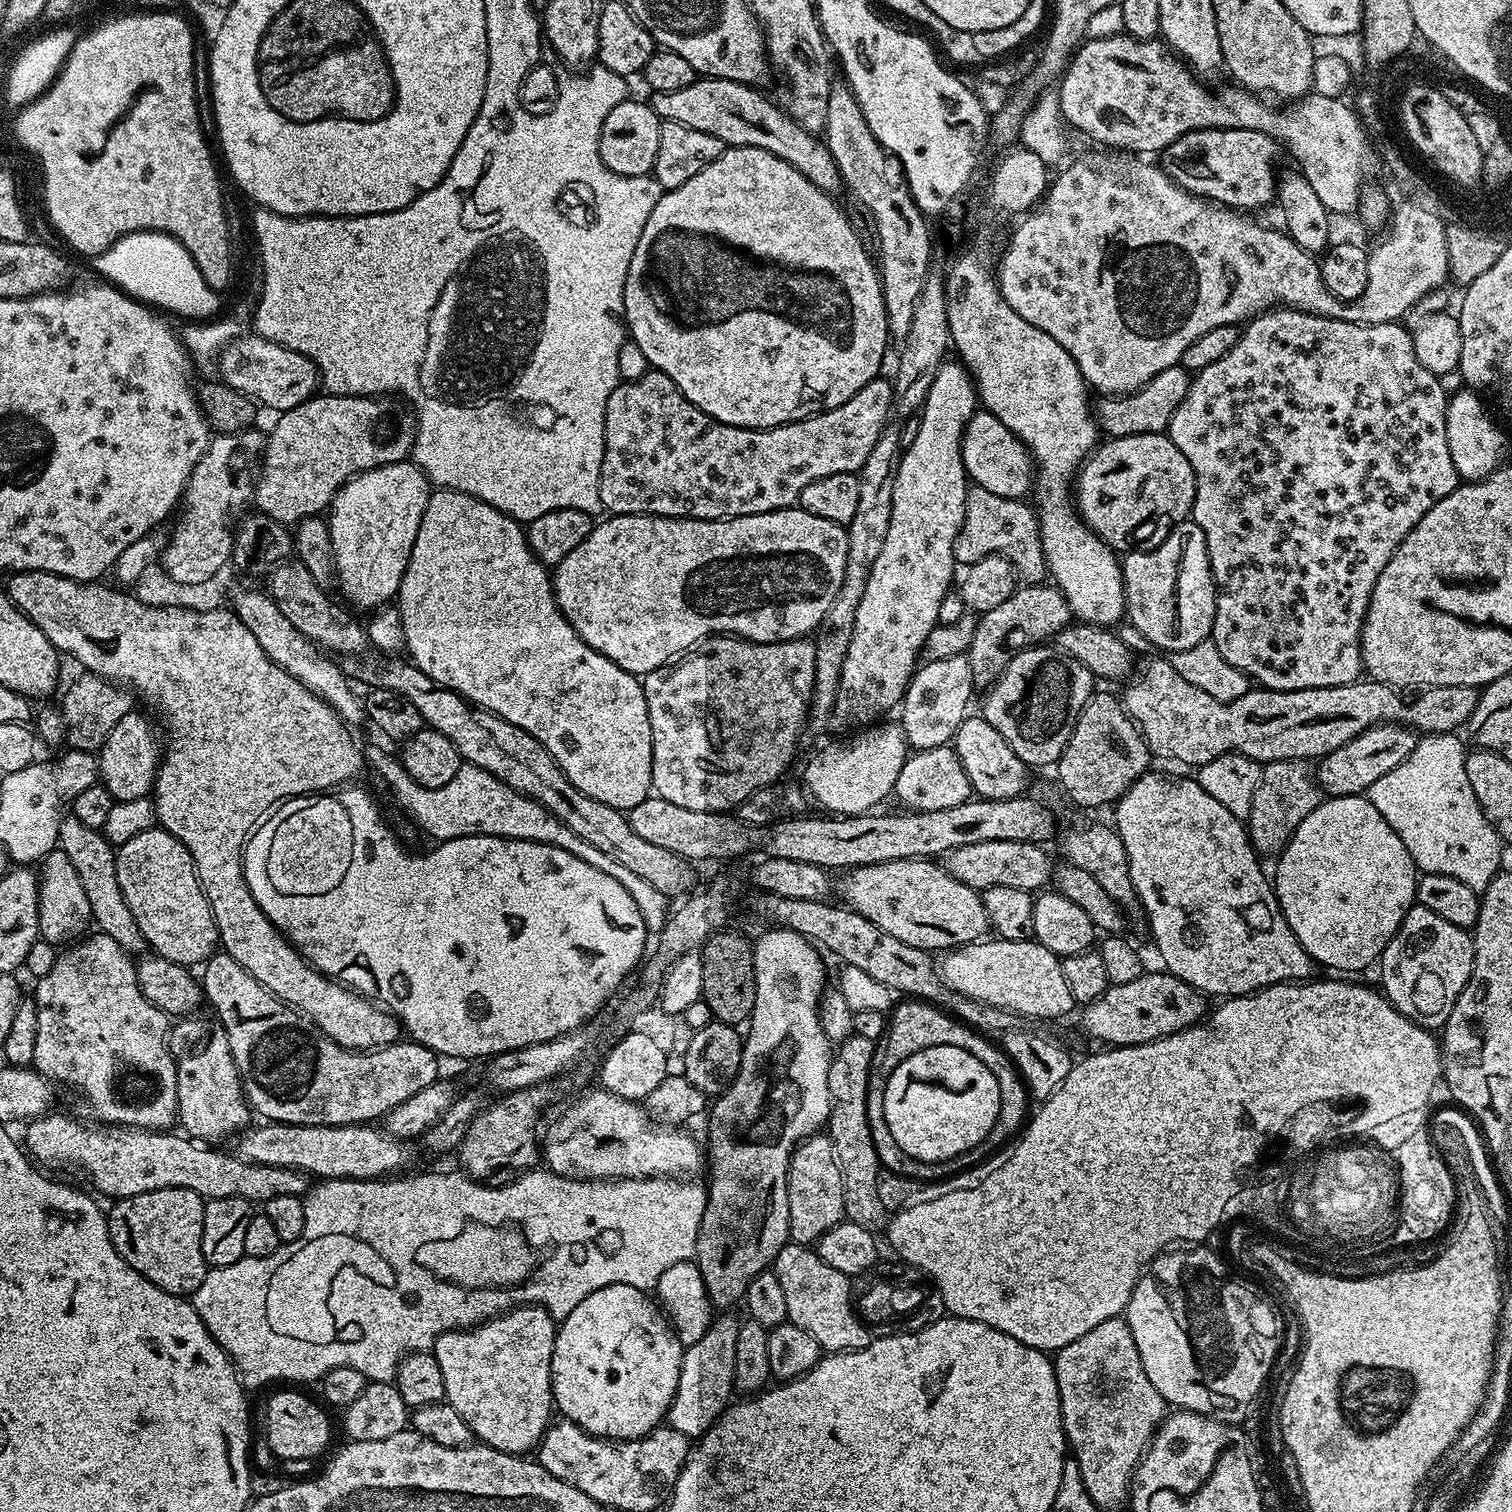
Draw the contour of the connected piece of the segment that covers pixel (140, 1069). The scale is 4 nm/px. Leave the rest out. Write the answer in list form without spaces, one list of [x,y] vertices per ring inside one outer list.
[[[99,930],[85,935],[79,942],[65,947],[57,955],[54,966],[50,966],[50,974],[39,977],[34,993],[36,1002],[36,1013],[38,1014],[38,1042],[34,1042],[34,1058],[32,1064],[37,1072],[47,1076],[49,1080],[57,1085],[65,1084],[68,1088],[80,1092],[82,1099],[88,1103],[88,1108],[92,1111],[91,1119],[104,1126],[123,1126],[126,1128],[146,1128],[149,1130],[168,1130],[173,1127],[176,1115],[176,1061],[172,1059],[171,1052],[168,1051],[168,1033],[170,1031],[170,1018],[158,1006],[154,1006],[142,994],[138,986],[136,977],[136,965],[133,957],[114,942],[105,932]]]

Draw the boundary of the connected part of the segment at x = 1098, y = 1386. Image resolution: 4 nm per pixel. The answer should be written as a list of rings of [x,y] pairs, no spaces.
[[[1120,1316],[1094,1326],[1094,1330],[1082,1334],[1082,1338],[1074,1338],[1070,1346],[1062,1346],[1055,1353],[1054,1367],[1064,1438],[1071,1459],[1076,1460],[1081,1471],[1086,1492],[1101,1510],[1120,1508],[1123,1504],[1125,1507],[1130,1500],[1132,1475],[1166,1415],[1162,1394],[1154,1390],[1150,1378],[1146,1378],[1146,1370],[1142,1370],[1142,1358],[1138,1354],[1138,1346],[1134,1346],[1134,1334],[1130,1334],[1130,1326]]]

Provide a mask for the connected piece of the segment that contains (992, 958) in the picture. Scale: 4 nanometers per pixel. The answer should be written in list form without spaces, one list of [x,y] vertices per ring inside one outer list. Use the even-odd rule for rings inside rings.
[[[999,938],[981,939],[974,944],[963,944],[943,953],[944,961],[939,961],[938,971],[943,984],[959,996],[974,998],[983,1004],[1001,1008],[1017,1017],[1029,1016],[1032,1020],[1056,1020],[1067,1014],[1071,1008],[1077,1007],[1074,994],[1070,994],[1070,985],[1062,974],[1062,959],[1055,956],[1046,946],[1042,946],[1034,938],[1026,940],[1001,940]]]

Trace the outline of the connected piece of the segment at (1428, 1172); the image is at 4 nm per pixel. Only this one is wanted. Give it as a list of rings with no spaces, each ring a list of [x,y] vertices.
[[[1427,1131],[1412,1132],[1394,1151],[1400,1177],[1399,1221],[1391,1236],[1396,1246],[1416,1246],[1430,1242],[1448,1224],[1452,1207],[1458,1204],[1455,1183],[1440,1153],[1433,1147]]]

